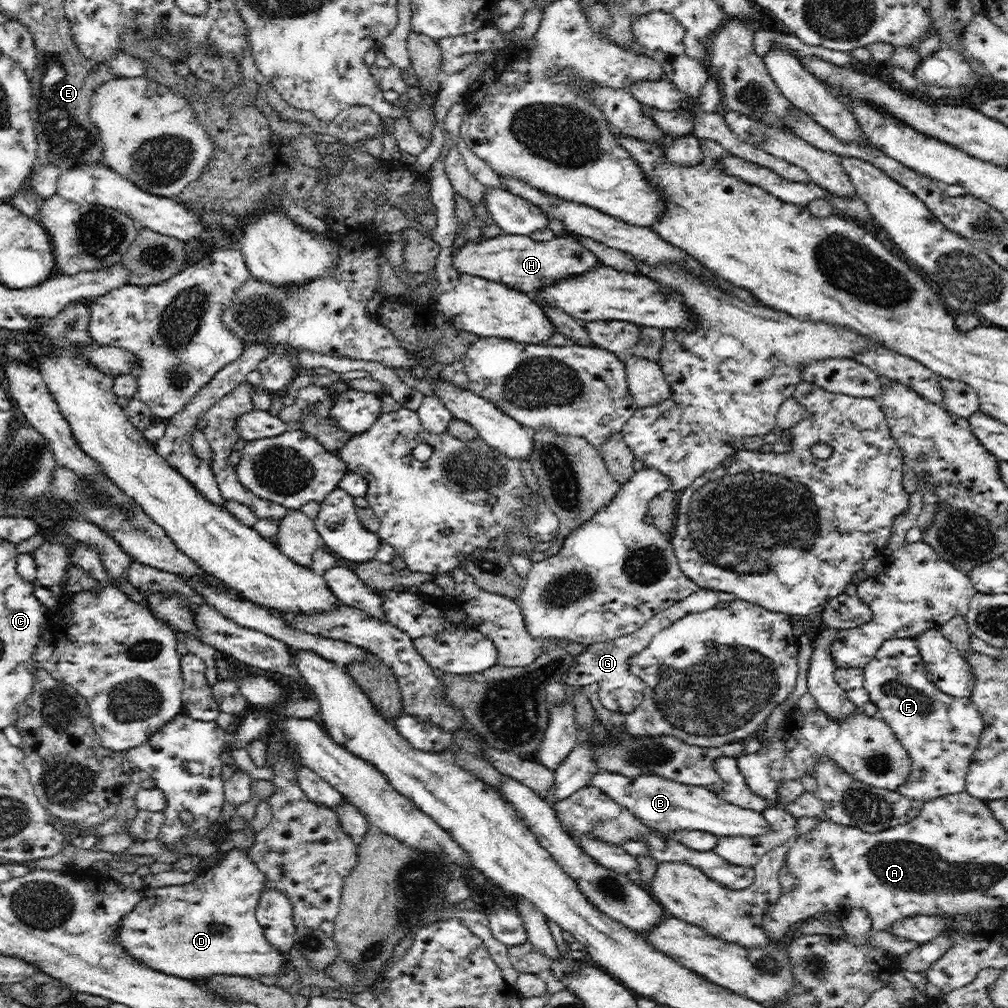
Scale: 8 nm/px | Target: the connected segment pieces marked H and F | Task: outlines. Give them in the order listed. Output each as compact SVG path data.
M504 234L474 243L469 241L452 258L457 272L472 274L492 282L501 282L510 290L533 294L546 290L558 279L581 275L600 266L598 257L575 235L554 237L549 241L536 241L530 236Z
M915 637L891 638L882 643L876 656L863 668L863 687L869 692L869 700L875 704L878 716L891 726L897 740L904 745L911 760L911 771L904 784L897 791L908 798L922 802L956 794L965 790L965 778L973 754L979 747L983 733L983 720L970 697L951 697L942 692L930 678L926 678L925 663L916 646Z

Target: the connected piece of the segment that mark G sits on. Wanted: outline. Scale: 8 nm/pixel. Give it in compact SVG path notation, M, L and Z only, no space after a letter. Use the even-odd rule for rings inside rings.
M699 587L697 592L690 594L683 601L677 602L652 617L650 621L642 628L636 630L636 632L585 647L582 654L576 658L575 663L570 667L564 682L568 685L572 684L576 688L594 683L599 684L598 695L606 709L612 712L632 712L643 701L645 682L628 671L629 659L640 650L644 650L650 644L650 640L652 640L652 636L656 632L669 627L679 618L690 613L699 613L712 608L719 601L730 602L736 598L737 596L733 592L718 592L718 590L708 590L708 588Z

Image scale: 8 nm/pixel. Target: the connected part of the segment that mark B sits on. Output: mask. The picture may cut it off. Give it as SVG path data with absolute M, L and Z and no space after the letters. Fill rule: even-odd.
M599 771L590 778L588 787L600 789L620 806L628 808L644 825L659 830L660 833L701 830L717 837L759 837L769 831L769 824L762 817L762 813L726 802L704 786L681 783L657 774L642 773L637 777L626 777L614 771Z

